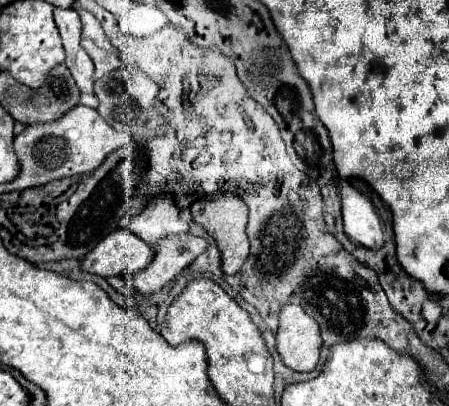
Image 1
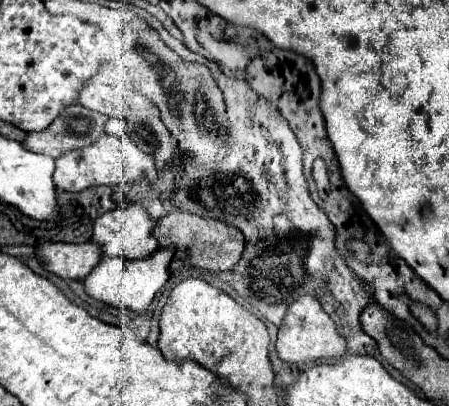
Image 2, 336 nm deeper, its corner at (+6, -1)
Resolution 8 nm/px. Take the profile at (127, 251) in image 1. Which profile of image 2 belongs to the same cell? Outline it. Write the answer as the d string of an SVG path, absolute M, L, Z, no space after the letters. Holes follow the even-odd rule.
M44 243L36 247L36 257L56 277L82 281L102 259L102 251L96 243Z

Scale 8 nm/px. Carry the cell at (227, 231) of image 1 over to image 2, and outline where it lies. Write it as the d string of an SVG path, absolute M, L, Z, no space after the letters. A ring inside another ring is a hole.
M174 211L164 215L160 221L156 221L154 237L158 239L160 247L172 247L176 251L176 257L190 261L192 265L200 269L208 269L212 273L230 271L242 257L244 251L244 235L240 229L230 227L218 219L200 217L186 211Z

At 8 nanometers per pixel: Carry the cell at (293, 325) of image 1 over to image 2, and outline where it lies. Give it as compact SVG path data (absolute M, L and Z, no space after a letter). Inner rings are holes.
M302 295L286 311L286 317L278 329L276 349L278 349L278 357L282 361L306 363L306 361L314 361L314 359L332 359L332 357L344 355L346 341L338 333L330 315L322 309L320 301L312 295Z

